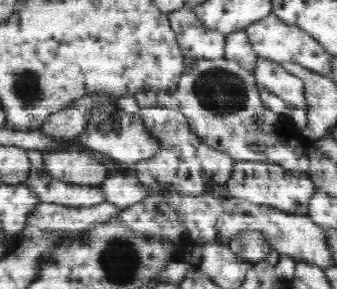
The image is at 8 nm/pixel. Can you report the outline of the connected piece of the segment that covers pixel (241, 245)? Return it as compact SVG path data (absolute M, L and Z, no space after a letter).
M245 231L230 238L229 247L243 261L257 265L272 252L272 245L258 231Z

